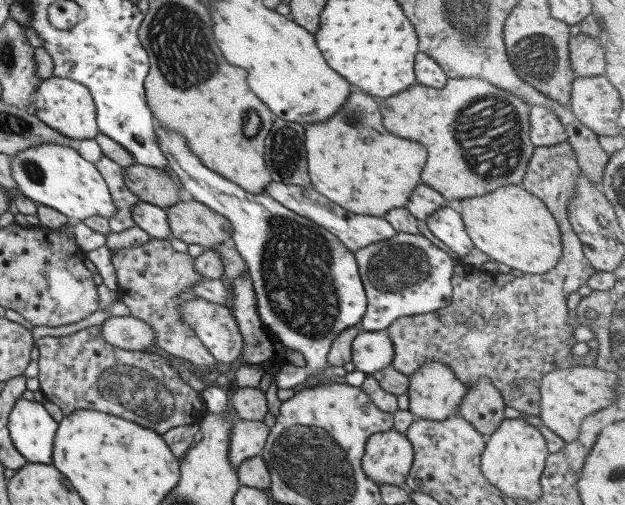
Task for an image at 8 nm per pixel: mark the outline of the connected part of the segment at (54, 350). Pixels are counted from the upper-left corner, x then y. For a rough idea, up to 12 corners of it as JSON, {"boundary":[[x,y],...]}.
{"boundary":[[99,325],[44,336],[38,387],[63,416],[115,415],[161,435],[198,424],[200,394]]}

